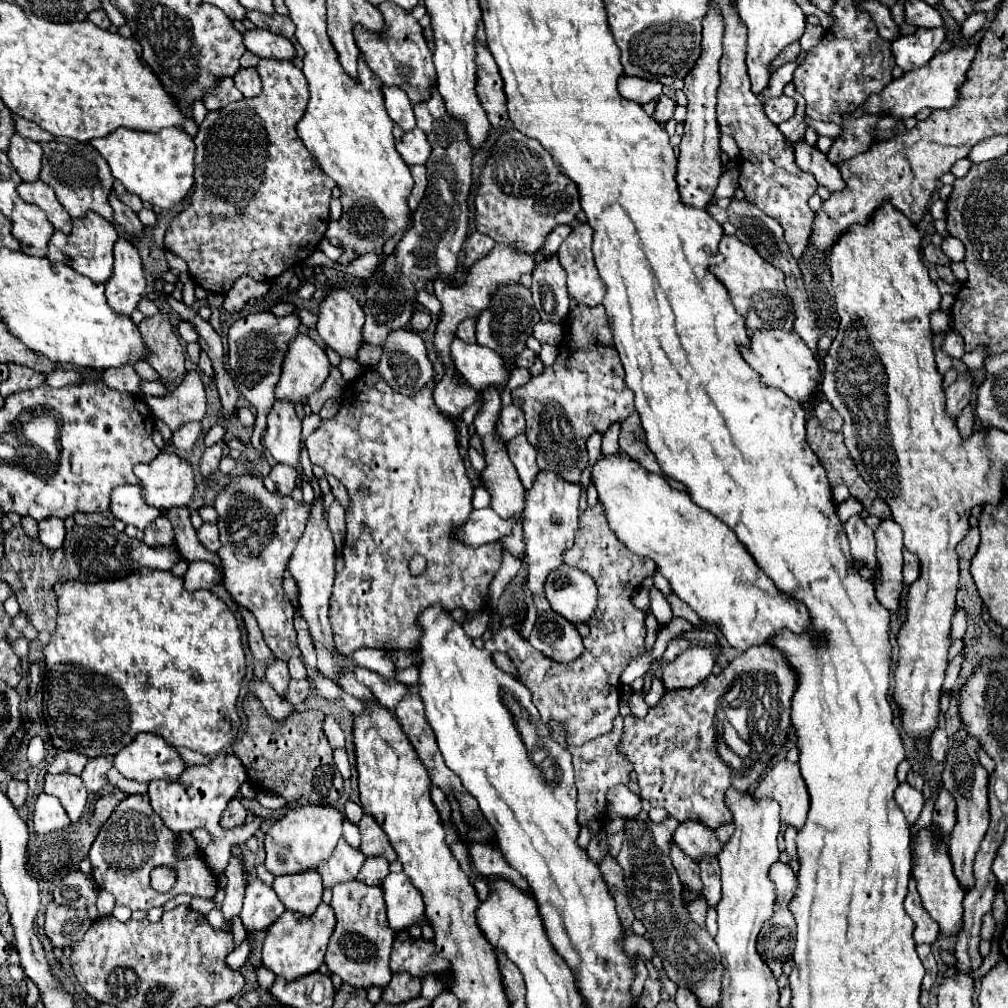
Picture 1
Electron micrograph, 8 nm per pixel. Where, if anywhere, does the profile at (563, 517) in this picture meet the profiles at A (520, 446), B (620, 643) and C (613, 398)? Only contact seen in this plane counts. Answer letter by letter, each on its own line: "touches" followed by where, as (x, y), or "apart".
A: touches (533, 481)
B: touches (573, 539)
C: touches (559, 476)

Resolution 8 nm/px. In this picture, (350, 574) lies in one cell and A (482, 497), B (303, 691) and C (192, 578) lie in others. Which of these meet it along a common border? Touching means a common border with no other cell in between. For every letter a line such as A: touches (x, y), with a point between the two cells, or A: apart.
A: touches (472, 498)
B: apart
C: apart

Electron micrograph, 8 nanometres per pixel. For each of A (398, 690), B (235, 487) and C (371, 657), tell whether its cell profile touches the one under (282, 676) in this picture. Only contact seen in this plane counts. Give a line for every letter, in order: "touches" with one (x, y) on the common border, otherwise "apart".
A: apart
B: touches (280, 658)
C: apart

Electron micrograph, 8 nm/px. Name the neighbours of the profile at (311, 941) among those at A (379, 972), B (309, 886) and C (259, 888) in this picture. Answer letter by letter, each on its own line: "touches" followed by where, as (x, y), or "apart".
A: touches (332, 932)
B: touches (302, 913)
C: touches (275, 921)

